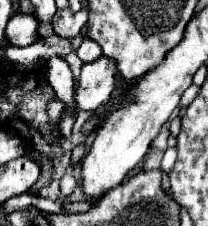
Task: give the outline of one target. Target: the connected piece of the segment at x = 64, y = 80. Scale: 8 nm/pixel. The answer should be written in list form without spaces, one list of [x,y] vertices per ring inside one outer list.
[[[51,57],[45,63],[45,67],[47,67],[47,79],[57,93],[57,99],[63,103],[63,109],[65,111],[73,109],[75,87],[73,87],[73,73],[71,73],[67,61],[63,57]]]

